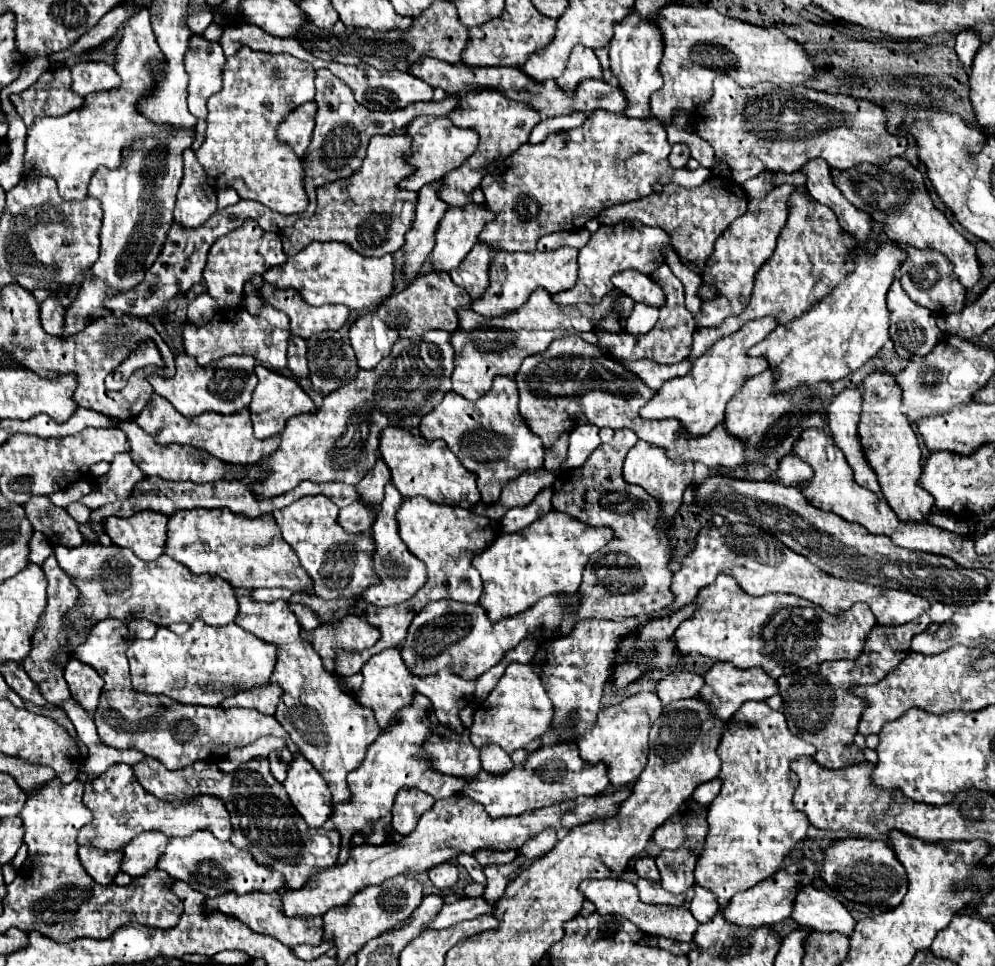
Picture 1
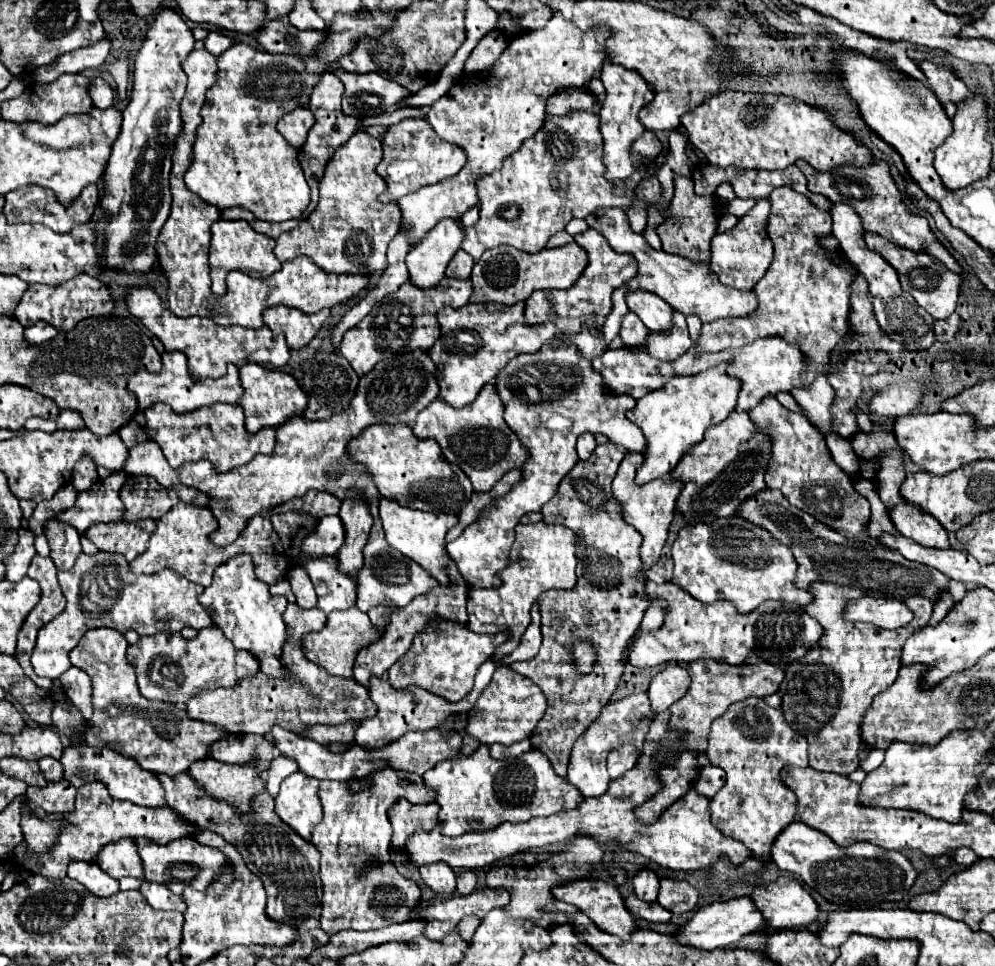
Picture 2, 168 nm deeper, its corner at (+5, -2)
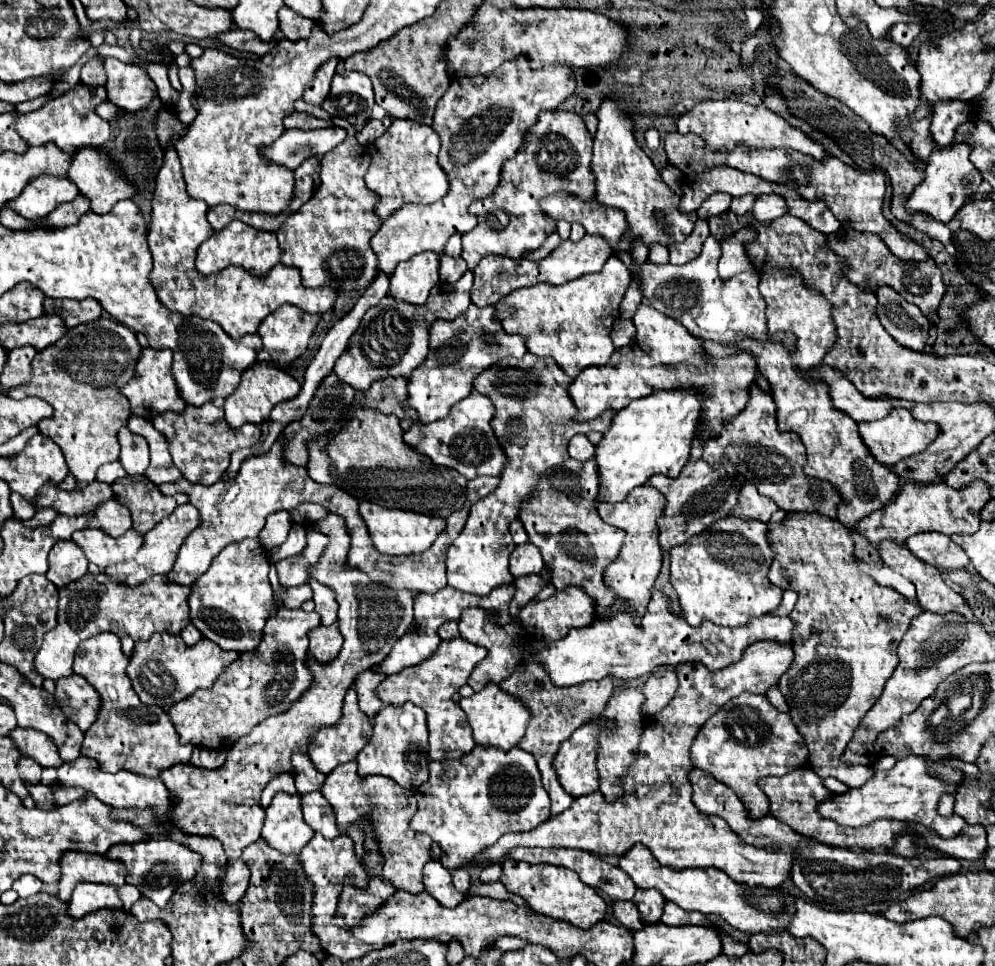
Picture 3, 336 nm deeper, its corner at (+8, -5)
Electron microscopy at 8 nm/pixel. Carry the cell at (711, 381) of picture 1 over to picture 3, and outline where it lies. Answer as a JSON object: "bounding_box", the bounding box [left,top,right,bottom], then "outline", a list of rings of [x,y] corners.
{"bounding_box":[595,389,703,503],"outline":[[[687,389],[655,391],[653,395],[631,401],[621,409],[611,423],[611,429],[603,435],[603,441],[595,449],[595,459],[605,491],[599,493],[601,501],[619,503],[629,491],[645,485],[651,475],[661,473],[677,477],[683,465],[689,461],[691,443],[699,433],[703,393],[689,393]]]}

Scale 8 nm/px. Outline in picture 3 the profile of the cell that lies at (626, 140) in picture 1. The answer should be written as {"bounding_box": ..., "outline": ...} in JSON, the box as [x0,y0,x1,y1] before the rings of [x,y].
{"bounding_box":[461,111,595,269],"outline":[[[541,111],[539,121],[531,127],[523,145],[519,147],[515,161],[509,159],[503,165],[501,181],[499,181],[497,189],[489,197],[475,199],[471,203],[469,211],[477,215],[479,223],[473,231],[463,235],[461,257],[467,261],[469,269],[473,269],[489,253],[521,259],[525,253],[539,249],[543,245],[543,241],[557,227],[555,219],[549,219],[545,213],[541,213],[539,203],[541,203],[541,199],[545,199],[545,195],[551,195],[551,193],[557,193],[557,191],[569,191],[569,193],[577,195],[583,203],[595,203],[595,177],[593,177],[593,171],[591,171],[591,147],[593,147],[593,137],[589,135],[581,115],[567,113],[567,111]]]}

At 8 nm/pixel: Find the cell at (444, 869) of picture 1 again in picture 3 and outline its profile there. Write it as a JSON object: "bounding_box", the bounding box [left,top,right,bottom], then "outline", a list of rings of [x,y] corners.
{"bounding_box":[423,861,465,907],"outline":[[[429,861],[423,867],[423,883],[425,891],[445,907],[455,907],[465,899],[465,895],[453,887],[451,873],[441,867],[441,861]]]}

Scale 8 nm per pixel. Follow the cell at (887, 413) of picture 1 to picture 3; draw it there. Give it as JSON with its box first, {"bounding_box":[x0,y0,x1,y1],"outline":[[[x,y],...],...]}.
{"bounding_box":[905,531,969,569],"outline":[[[927,531],[921,535],[911,535],[905,543],[915,557],[939,569],[955,569],[969,565],[969,557],[965,555],[965,551],[961,551],[961,547],[953,543],[947,535]]]}

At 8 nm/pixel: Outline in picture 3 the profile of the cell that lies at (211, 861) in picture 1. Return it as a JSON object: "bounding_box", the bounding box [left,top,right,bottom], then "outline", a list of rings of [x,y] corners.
{"bounding_box":[107,839,201,907],"outline":[[[147,839],[141,843],[117,843],[107,851],[107,857],[119,859],[127,867],[127,883],[137,885],[141,895],[149,897],[157,907],[165,907],[171,895],[183,883],[191,881],[201,869],[201,855],[171,839]]]}

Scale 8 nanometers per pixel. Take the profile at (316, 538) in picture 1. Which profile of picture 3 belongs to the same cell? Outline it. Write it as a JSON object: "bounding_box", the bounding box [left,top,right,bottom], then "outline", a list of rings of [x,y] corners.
{"bounding_box":[309,579,337,625],"outline":[[[315,579],[309,581],[313,589],[313,601],[315,601],[315,611],[321,615],[321,625],[333,625],[337,621],[337,599],[335,591],[331,587],[325,587],[317,583]]]}

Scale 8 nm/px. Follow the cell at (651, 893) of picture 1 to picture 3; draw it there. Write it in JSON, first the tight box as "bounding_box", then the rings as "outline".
{"bounding_box":[613,901,645,931],"outline":[[[617,901],[617,903],[613,903],[613,915],[623,927],[629,927],[631,931],[639,931],[641,927],[645,927],[645,923],[641,923],[639,911],[637,911],[633,901]]]}

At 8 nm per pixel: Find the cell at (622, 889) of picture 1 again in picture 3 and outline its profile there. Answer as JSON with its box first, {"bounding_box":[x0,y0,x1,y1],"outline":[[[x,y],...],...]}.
{"bounding_box":[501,859,607,929],"outline":[[[505,859],[501,883],[511,893],[521,895],[527,901],[527,905],[541,915],[549,915],[553,919],[569,921],[581,929],[589,929],[589,927],[593,927],[593,923],[605,921],[605,913],[607,913],[605,899],[601,895],[597,895],[593,891],[593,887],[585,885],[579,879],[579,875],[567,867],[557,867],[557,865],[549,865],[549,863],[531,865],[525,861]]]}

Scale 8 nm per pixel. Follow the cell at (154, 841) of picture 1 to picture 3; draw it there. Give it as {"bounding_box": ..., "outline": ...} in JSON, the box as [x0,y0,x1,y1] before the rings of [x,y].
{"bounding_box":[59,851,125,901],"outline":[[[69,851],[61,859],[61,881],[59,881],[59,899],[69,901],[71,891],[77,881],[105,883],[121,887],[125,883],[125,865],[107,855],[89,855]]]}

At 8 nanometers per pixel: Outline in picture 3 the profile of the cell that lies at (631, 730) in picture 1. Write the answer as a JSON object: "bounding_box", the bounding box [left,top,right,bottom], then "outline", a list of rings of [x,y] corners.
{"bounding_box":[553,717,615,797],"outline":[[[601,717],[599,723],[585,723],[583,727],[579,727],[559,749],[553,765],[555,765],[555,771],[557,771],[557,777],[563,785],[563,789],[571,795],[571,797],[581,797],[581,795],[589,795],[593,791],[599,789],[599,775],[597,775],[597,743],[599,743],[599,737],[601,733],[607,731],[607,733],[613,733],[615,731],[615,721],[613,719],[605,719]]]}

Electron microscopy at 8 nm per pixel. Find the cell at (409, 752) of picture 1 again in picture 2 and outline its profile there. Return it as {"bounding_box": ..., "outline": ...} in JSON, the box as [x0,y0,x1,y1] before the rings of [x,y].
{"bounding_box":[310,768,432,934],"outline":[[[390,768],[374,772],[372,776],[366,776],[366,780],[372,780],[372,788],[364,792],[356,792],[356,794],[350,792],[348,782],[344,784],[320,782],[320,790],[318,790],[324,816],[322,816],[322,822],[316,824],[316,828],[312,830],[310,842],[320,850],[321,854],[320,876],[324,886],[324,900],[322,900],[324,910],[322,910],[320,924],[330,926],[332,934],[342,930],[376,930],[390,924],[402,924],[408,920],[408,908],[412,908],[412,904],[420,900],[420,888],[412,880],[404,878],[392,864],[392,858],[390,858],[392,826],[386,812],[398,798],[424,802],[424,800],[432,800],[432,792],[424,788],[422,776],[404,774]]]}

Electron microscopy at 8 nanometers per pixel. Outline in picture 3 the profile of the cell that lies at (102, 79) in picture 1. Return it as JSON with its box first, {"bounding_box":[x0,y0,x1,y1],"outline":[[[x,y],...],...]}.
{"bounding_box":[97,100,121,119],"outline":[[[107,100],[97,106],[97,114],[103,119],[112,119],[121,114],[121,109],[116,105],[111,105],[111,102]]]}

